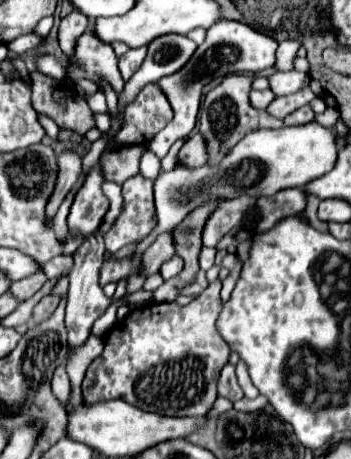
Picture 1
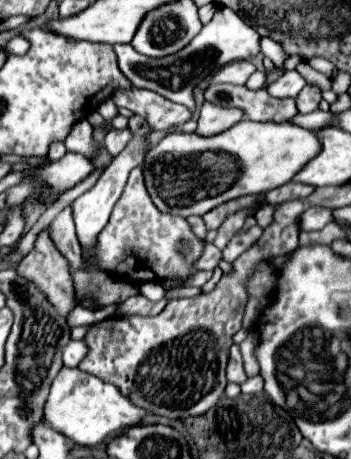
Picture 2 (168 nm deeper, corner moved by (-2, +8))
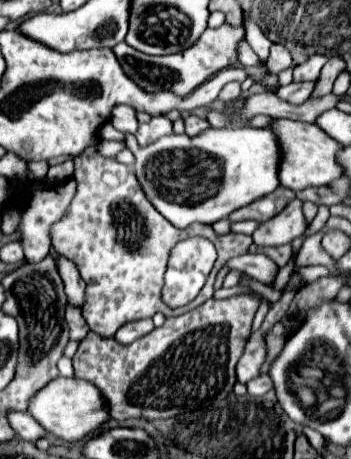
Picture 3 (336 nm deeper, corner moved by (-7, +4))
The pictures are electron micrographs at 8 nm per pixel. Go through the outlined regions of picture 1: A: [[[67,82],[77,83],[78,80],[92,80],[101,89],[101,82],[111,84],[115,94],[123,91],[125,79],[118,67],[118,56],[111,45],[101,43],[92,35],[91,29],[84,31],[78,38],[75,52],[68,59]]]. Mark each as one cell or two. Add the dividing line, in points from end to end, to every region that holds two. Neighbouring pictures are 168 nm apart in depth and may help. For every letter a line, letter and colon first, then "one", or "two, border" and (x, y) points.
A: one

